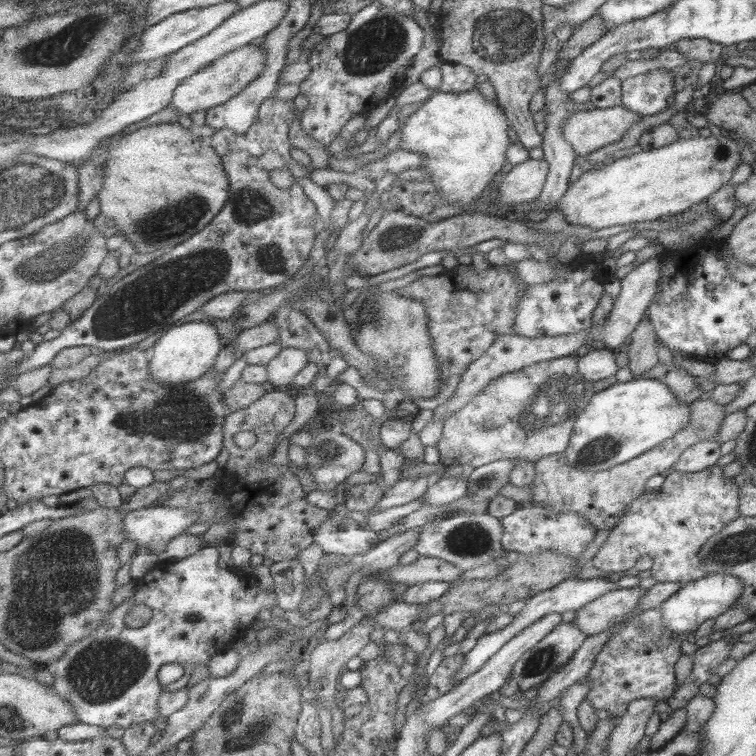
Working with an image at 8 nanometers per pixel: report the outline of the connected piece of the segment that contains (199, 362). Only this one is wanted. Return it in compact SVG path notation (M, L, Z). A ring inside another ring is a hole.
M190 321L181 325L170 327L158 336L152 346L151 376L157 384L181 384L181 382L193 382L197 378L204 377L213 364L215 358L227 344L228 332L221 330L209 322Z

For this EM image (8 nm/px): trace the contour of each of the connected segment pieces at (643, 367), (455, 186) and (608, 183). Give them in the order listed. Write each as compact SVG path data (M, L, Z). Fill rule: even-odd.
M642 318L629 337L626 353L628 364L625 368L629 370L632 378L636 379L644 376L649 368L658 363L655 348L657 342L651 321Z
M477 89L471 92L450 93L439 90L400 126L401 147L424 157L422 168L430 173L432 184L451 205L471 205L476 199L488 193L490 183L497 172L505 169L505 154L509 147L507 136L508 119L497 98L489 100Z
M723 133L720 137L699 136L691 140L679 137L662 148L608 159L603 166L583 172L568 186L557 208L566 224L593 228L594 231L617 224L636 224L676 216L730 183L733 170L741 163L732 136Z

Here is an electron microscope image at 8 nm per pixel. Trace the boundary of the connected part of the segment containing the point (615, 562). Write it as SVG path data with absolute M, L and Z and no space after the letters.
M716 464L694 473L670 470L665 474L659 488L645 488L626 506L619 522L610 530L606 540L588 564L602 570L605 574L610 574L629 570L634 566L637 558L647 555L652 560L650 572L657 583L673 582L684 585L700 579L707 572L701 568L697 558L699 545L703 545L707 538L721 530L721 527L739 517L737 491L739 486L734 484L732 478L723 476L721 466Z

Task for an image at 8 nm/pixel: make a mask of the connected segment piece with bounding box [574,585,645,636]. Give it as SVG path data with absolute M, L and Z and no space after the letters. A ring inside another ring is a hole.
M637 585L631 588L611 589L607 594L595 598L575 612L576 628L586 636L609 629L639 603L644 592L645 589Z

